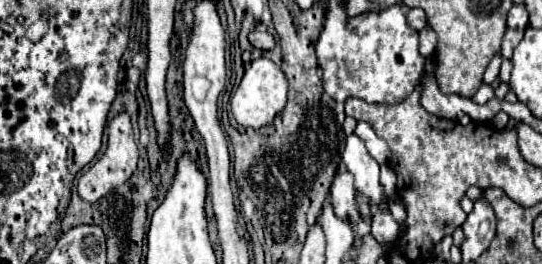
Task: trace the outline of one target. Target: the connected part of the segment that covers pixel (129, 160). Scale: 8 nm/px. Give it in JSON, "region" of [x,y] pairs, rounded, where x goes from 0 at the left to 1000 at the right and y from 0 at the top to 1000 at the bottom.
{"region":[[[220,428],[201,466],[201,534],[197,534],[194,580],[183,595],[183,610],[172,633],[149,663],[142,693],[142,723],[146,723],[149,754],[179,761],[179,754],[194,746],[201,723],[223,708],[249,655],[253,610],[256,610],[256,572],[253,572],[249,527],[245,527],[245,489],[242,489],[238,436],[234,428]]]}

